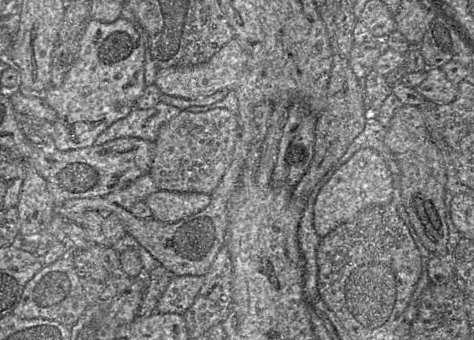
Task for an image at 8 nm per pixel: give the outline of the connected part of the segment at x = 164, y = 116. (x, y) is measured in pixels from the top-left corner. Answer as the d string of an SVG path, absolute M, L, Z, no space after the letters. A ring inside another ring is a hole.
M162 102L149 109L134 108L126 117L104 130L97 137L95 145L102 145L124 137L139 138L155 143L160 128L180 112L180 109Z

